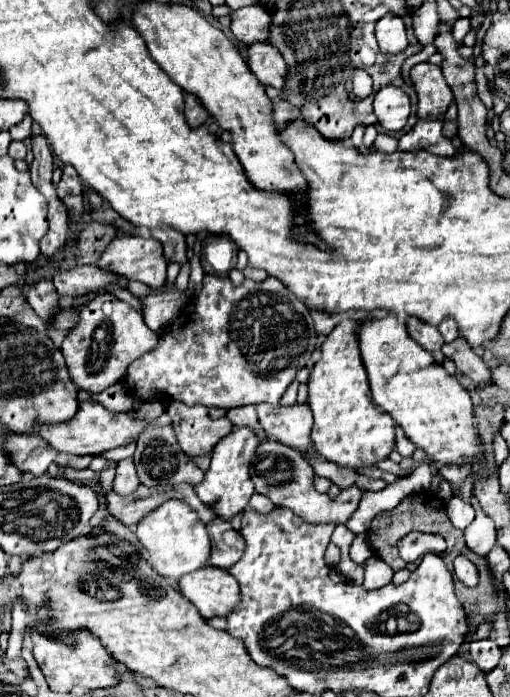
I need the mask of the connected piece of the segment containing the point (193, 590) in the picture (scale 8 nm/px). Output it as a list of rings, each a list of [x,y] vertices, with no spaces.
[[[204,566],[202,570],[184,574],[178,588],[206,620],[230,614],[232,606],[240,602],[240,586],[236,584],[236,578],[232,578],[228,570],[216,566]]]

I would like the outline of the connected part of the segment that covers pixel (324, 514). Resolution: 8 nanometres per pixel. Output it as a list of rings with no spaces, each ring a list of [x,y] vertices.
[[[276,446],[276,456],[270,456],[266,460],[268,462],[260,460],[260,464],[256,464],[256,470],[258,470],[258,474],[272,470],[272,478],[258,478],[256,492],[274,498],[272,502],[276,506],[288,506],[296,516],[300,516],[306,522],[312,522],[312,524],[328,524],[328,522],[344,524],[354,514],[354,510],[358,508],[358,504],[360,504],[360,498],[362,498],[364,492],[358,486],[352,486],[348,490],[342,490],[336,500],[330,500],[328,494],[316,492],[314,490],[314,484],[312,484],[314,470],[300,456],[300,452],[294,450],[294,448],[284,446],[284,450],[282,450],[280,446]]]

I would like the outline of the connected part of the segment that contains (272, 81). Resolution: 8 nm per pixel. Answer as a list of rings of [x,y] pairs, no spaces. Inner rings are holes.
[[[254,42],[248,46],[248,68],[264,84],[282,90],[286,78],[286,64],[282,54],[268,42]]]

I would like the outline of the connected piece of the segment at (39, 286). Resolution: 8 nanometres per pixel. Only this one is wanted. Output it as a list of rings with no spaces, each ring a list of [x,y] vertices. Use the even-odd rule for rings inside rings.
[[[40,278],[32,286],[24,286],[24,296],[26,296],[28,304],[34,308],[34,312],[38,316],[42,316],[44,322],[48,322],[52,318],[56,304],[58,304],[58,294],[50,280]]]

